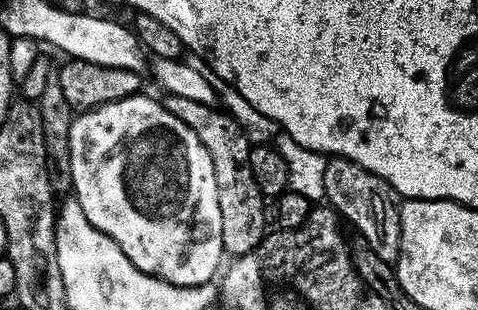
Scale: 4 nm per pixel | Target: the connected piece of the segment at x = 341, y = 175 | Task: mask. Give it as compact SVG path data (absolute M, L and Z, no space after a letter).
M331 156L327 158L325 168L325 198L337 211L340 219L347 221L348 218L355 225L354 233L360 234L369 244L369 248L373 248L373 252L381 256L381 260L392 264L398 262L401 244L400 203L389 183L361 168L361 164L353 160Z

